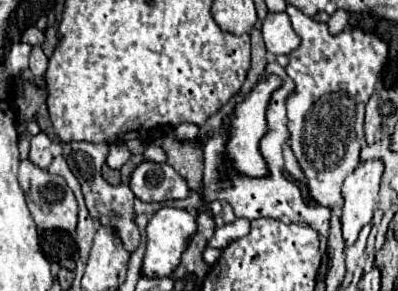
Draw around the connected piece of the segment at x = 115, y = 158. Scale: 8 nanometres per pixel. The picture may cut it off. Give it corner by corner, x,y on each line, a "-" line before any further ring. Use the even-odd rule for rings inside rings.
115,142
115,144
111,144
111,148
109,148
107,166
113,168
113,170
119,170
119,168
129,160
129,156
131,156
129,148
127,148
123,142

